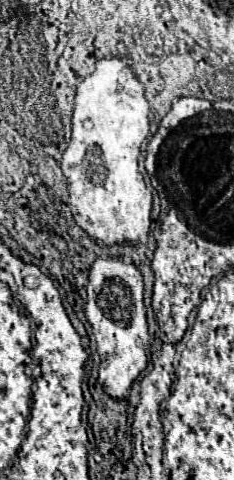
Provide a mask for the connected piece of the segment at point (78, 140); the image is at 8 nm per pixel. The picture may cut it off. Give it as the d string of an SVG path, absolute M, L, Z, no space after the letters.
M116 54L96 62L96 70L76 86L74 110L72 110L72 138L62 158L62 172L68 180L72 216L80 228L84 228L98 244L118 242L146 242L150 228L152 194L146 188L144 176L138 170L140 150L150 134L150 106L146 100L144 84L128 66L128 56Z

